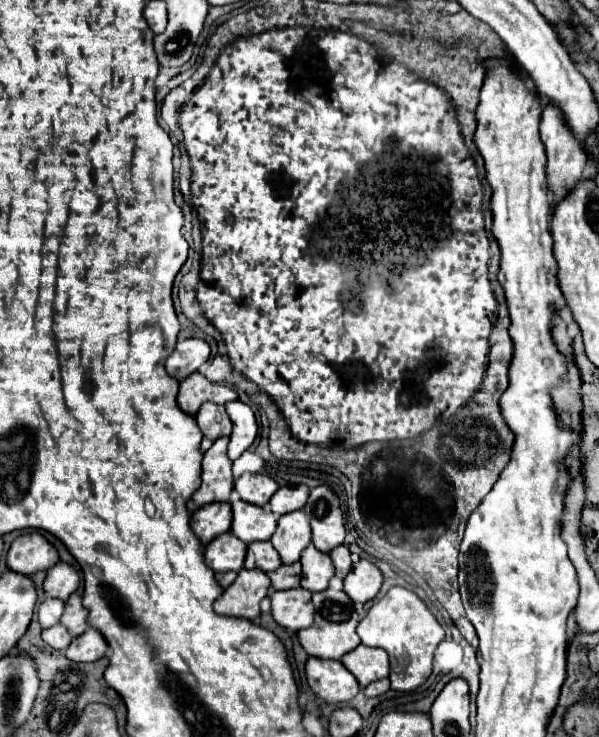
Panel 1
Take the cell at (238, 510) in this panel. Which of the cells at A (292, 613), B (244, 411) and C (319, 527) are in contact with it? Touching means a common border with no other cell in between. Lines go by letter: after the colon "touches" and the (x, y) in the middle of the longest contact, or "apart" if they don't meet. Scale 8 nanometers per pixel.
A: apart
B: apart
C: apart

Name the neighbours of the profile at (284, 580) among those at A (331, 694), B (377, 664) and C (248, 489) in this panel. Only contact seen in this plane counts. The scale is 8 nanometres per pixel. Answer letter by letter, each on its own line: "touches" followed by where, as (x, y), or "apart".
A: apart
B: apart
C: apart

